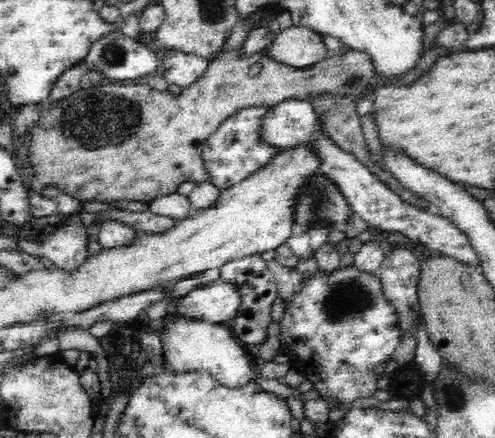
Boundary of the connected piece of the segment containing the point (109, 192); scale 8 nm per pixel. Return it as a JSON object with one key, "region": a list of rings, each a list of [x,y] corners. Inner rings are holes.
{"region":[[[239,44],[235,50],[226,51],[226,54],[209,61],[209,64],[202,76],[190,84],[186,90],[181,90],[180,94],[173,95],[167,92],[162,92],[148,86],[136,83],[121,83],[118,84],[102,84],[102,86],[94,86],[92,88],[86,87],[86,90],[80,92],[73,92],[68,98],[54,101],[47,109],[41,112],[40,117],[36,120],[34,127],[30,128],[29,134],[26,134],[27,144],[29,145],[29,167],[31,168],[31,180],[28,185],[35,194],[40,194],[48,187],[48,184],[54,184],[64,194],[70,194],[72,198],[78,200],[79,203],[90,201],[98,201],[109,203],[114,200],[134,200],[134,202],[149,203],[155,198],[166,196],[168,194],[176,193],[178,186],[182,182],[190,181],[195,184],[200,184],[208,180],[207,172],[203,165],[202,149],[203,142],[218,128],[219,123],[223,119],[228,119],[231,114],[234,114],[241,107],[251,106],[273,106],[282,102],[287,98],[310,98],[311,95],[319,95],[320,93],[331,93],[338,95],[347,95],[354,97],[366,88],[372,76],[374,76],[373,60],[370,56],[359,52],[358,50],[346,51],[346,54],[331,54],[328,59],[322,59],[320,62],[313,64],[306,68],[291,67],[287,64],[278,62],[272,59],[269,55],[256,53],[252,55],[245,55],[243,51],[244,46]]]}

